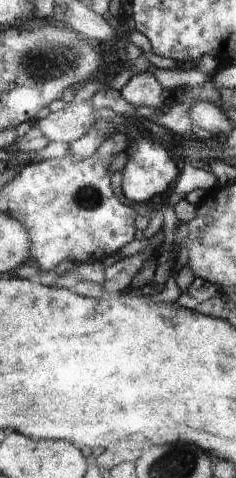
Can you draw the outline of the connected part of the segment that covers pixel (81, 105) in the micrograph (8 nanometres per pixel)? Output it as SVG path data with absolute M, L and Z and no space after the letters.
M100 80L85 82L79 87L74 102L36 123L51 142L74 144L92 132L97 124L96 112L99 110L94 106L92 98L100 88L102 88Z

